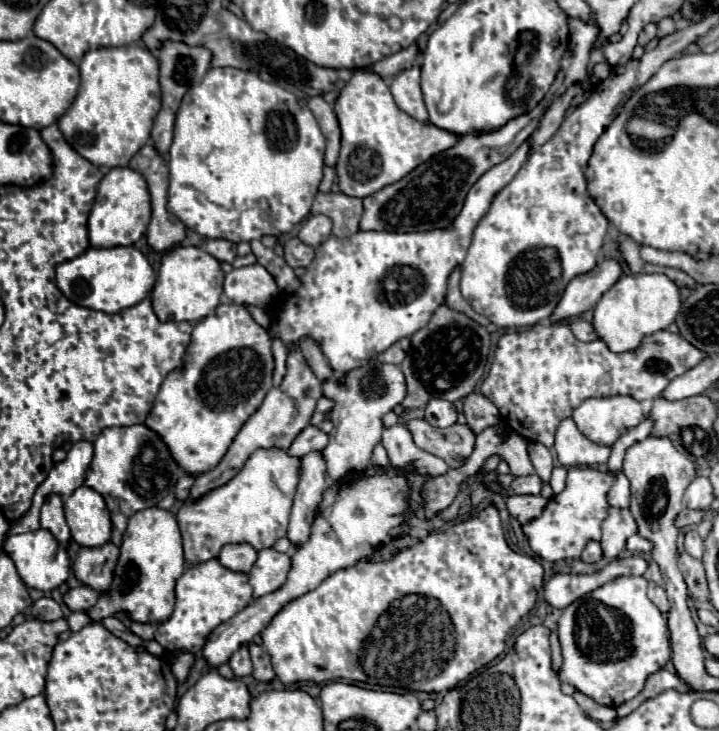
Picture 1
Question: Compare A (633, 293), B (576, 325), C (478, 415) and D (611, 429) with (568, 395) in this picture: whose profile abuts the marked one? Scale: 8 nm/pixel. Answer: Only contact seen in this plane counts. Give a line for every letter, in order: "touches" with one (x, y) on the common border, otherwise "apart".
A: touches (633, 349)
B: touches (576, 337)
C: touches (492, 403)
D: touches (607, 397)

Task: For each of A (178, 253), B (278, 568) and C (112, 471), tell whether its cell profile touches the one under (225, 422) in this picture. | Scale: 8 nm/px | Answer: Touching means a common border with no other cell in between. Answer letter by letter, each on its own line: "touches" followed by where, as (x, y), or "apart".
A: touches (208, 315)
B: apart
C: touches (165, 443)

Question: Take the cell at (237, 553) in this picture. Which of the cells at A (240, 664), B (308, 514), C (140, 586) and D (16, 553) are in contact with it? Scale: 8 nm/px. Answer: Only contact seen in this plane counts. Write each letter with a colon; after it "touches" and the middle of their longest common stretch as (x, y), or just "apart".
A: apart
B: apart
C: apart
D: apart

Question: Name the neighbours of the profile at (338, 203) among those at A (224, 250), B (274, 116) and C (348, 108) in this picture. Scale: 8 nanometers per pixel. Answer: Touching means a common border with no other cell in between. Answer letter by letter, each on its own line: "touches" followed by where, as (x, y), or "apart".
A: apart
B: touches (313, 200)
C: touches (348, 195)

